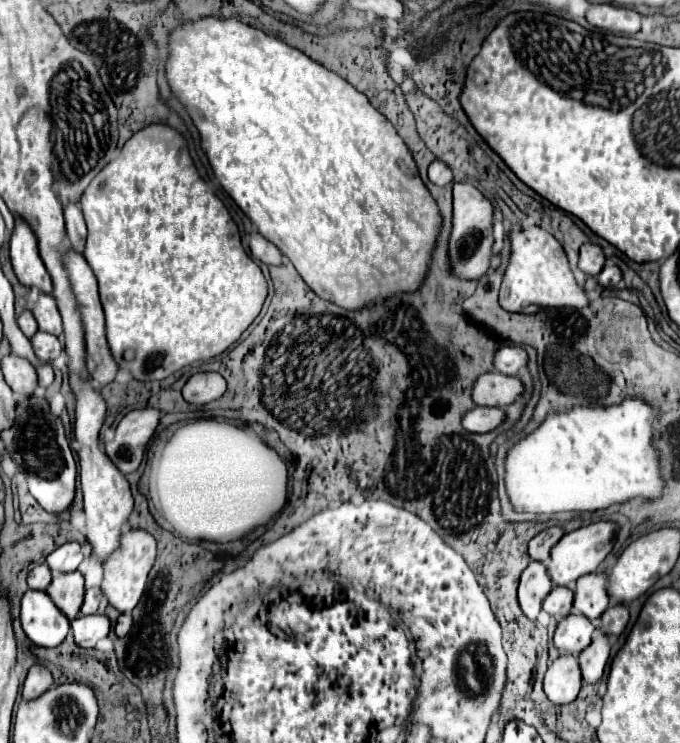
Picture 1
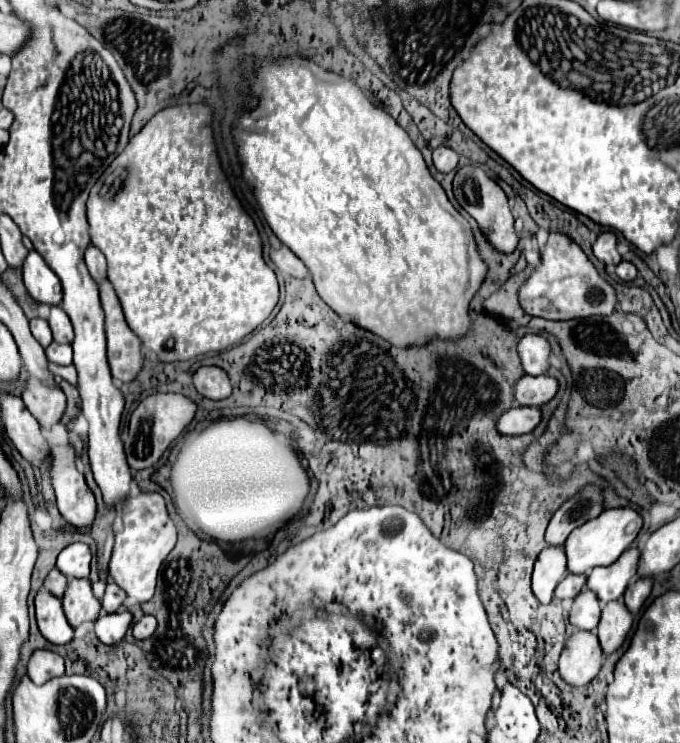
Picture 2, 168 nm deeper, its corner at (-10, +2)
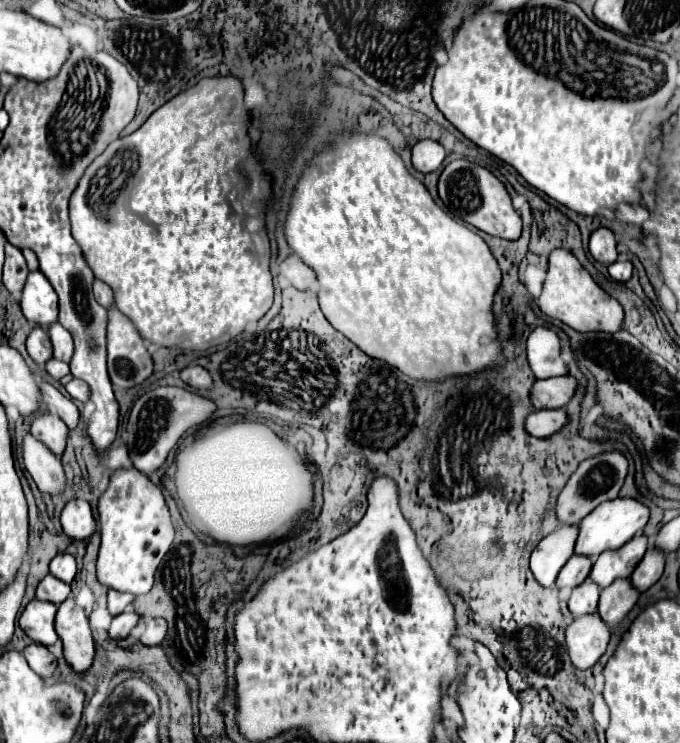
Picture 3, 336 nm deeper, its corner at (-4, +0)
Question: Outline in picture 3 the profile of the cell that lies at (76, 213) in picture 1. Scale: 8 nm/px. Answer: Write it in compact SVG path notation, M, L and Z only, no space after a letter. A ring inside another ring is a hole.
M94 277L94 297L96 297L96 301L102 305L102 307L110 307L112 303L114 303L114 297L112 297L112 289L104 283L104 281L100 281L100 279L96 279Z

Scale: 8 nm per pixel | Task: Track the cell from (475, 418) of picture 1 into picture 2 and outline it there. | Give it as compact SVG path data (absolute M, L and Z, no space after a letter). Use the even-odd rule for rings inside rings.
M514 407L498 419L498 431L504 435L522 435L536 429L542 419L540 407Z

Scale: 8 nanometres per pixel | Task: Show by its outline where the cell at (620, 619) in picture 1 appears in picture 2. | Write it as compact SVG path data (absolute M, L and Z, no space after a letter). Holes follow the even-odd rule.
M638 577L632 585L628 585L626 593L624 593L624 603L632 613L638 613L642 603L646 601L646 597L652 591L652 579L650 577Z

